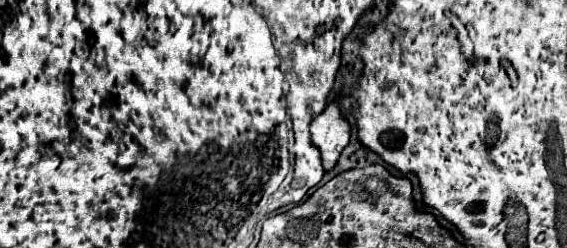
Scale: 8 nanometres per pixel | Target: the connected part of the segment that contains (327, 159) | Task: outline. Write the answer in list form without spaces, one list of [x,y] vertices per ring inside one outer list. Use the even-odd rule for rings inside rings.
[[[331,103],[315,121],[311,121],[311,141],[319,145],[319,157],[325,171],[331,171],[337,165],[343,147],[349,143],[349,131],[349,123],[341,117],[337,103]]]

